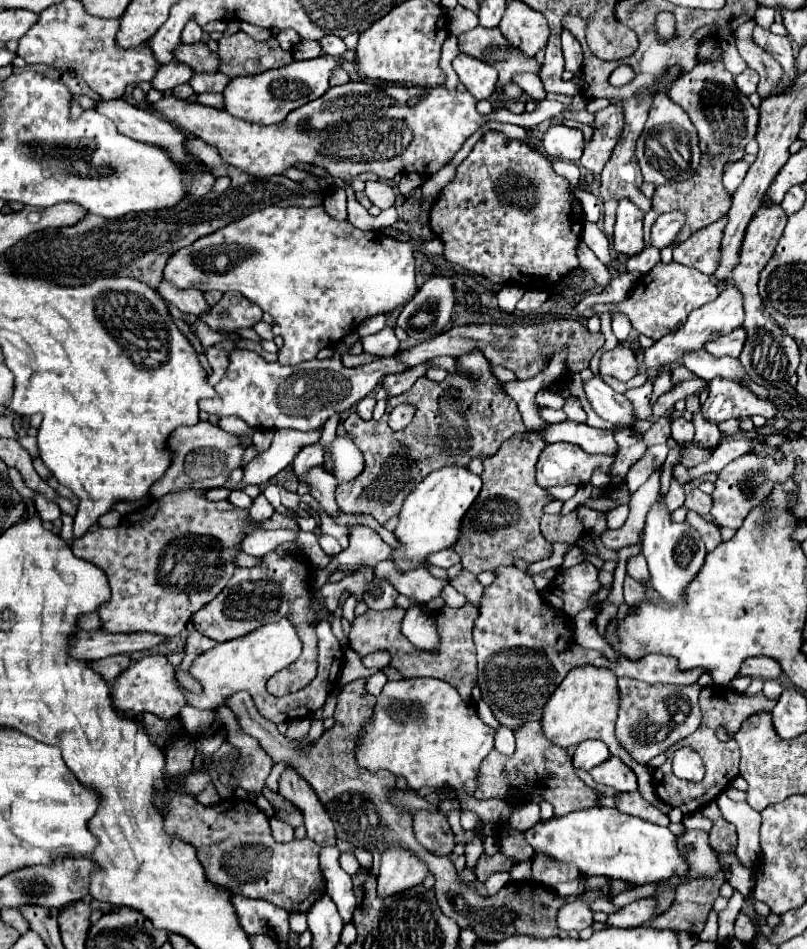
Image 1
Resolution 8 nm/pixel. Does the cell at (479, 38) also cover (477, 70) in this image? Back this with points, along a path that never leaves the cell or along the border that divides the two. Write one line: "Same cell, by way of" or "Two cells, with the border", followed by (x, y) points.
Two cells, with the border (460, 52), (483, 61), (483, 63), (487, 63), (487, 65), (491, 65), (492, 68), (496, 69), (498, 73), (496, 95)

